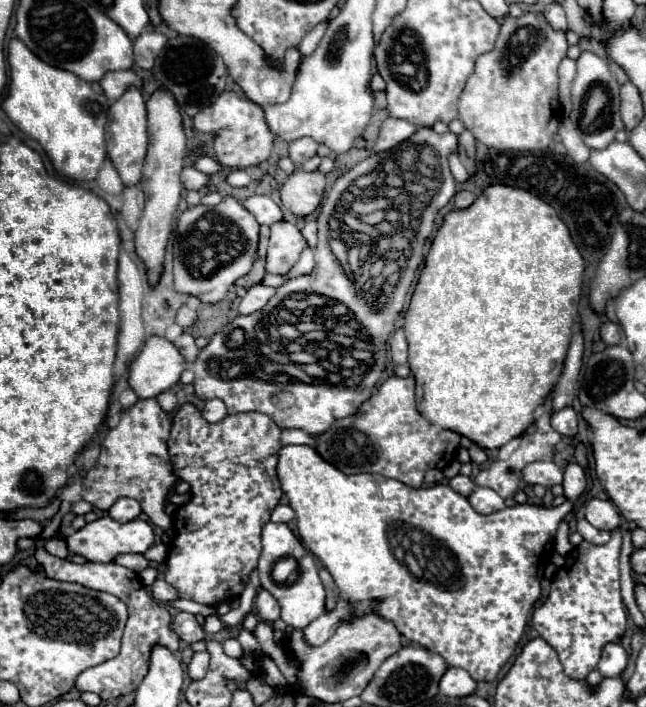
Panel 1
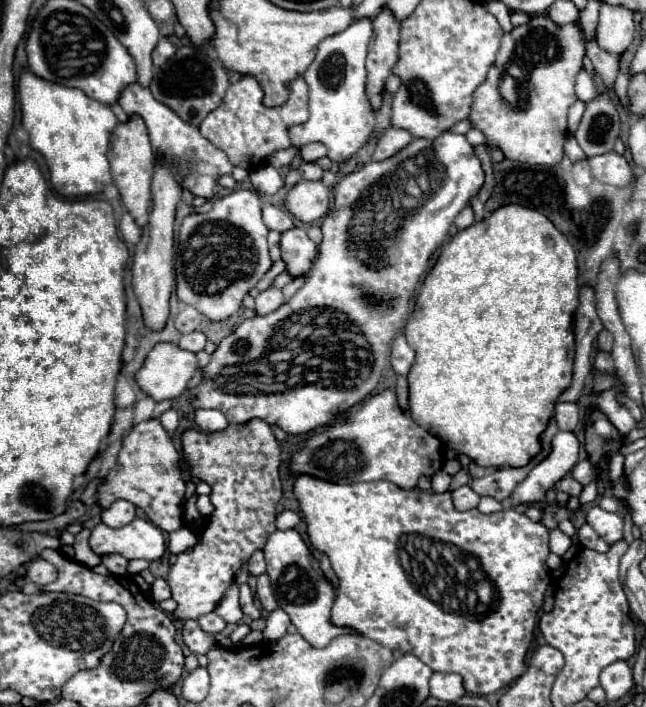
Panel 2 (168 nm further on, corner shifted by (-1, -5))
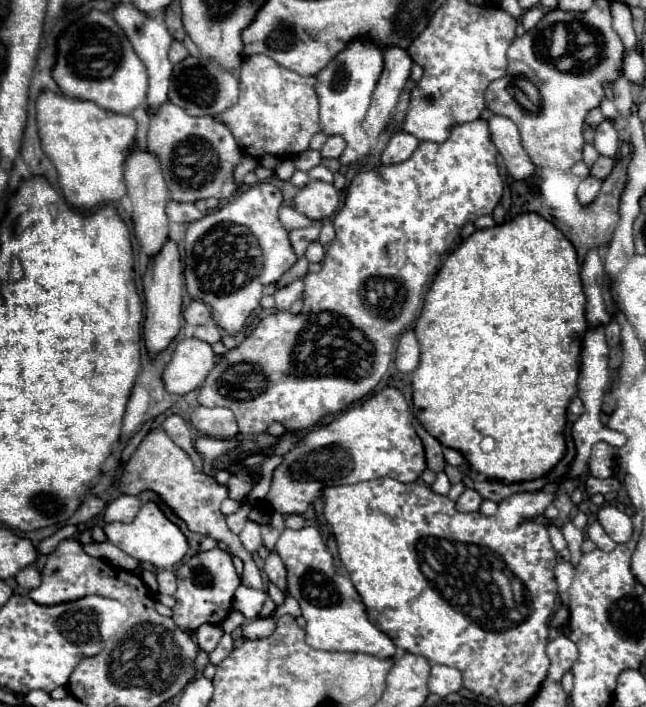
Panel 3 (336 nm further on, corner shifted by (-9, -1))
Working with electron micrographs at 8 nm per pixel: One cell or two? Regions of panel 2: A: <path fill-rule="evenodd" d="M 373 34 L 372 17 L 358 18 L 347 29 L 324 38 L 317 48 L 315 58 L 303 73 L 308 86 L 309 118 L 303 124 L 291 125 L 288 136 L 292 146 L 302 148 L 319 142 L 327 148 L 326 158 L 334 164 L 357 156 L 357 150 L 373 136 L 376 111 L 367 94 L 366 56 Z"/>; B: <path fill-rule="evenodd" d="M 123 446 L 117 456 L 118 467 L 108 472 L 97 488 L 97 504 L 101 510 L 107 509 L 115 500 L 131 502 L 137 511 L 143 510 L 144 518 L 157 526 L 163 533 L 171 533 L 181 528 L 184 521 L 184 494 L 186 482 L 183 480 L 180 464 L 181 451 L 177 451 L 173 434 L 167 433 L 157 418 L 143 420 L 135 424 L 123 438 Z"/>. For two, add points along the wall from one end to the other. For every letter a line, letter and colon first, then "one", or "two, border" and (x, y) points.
A: one
B: one

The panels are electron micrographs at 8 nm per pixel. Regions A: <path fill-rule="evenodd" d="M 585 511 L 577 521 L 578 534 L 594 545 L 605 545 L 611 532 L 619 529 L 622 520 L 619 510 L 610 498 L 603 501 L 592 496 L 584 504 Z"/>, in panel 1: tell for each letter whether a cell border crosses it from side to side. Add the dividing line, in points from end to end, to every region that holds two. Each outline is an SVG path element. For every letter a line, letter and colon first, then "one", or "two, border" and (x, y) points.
A: two, border (582, 516), (597, 528), (610, 532)

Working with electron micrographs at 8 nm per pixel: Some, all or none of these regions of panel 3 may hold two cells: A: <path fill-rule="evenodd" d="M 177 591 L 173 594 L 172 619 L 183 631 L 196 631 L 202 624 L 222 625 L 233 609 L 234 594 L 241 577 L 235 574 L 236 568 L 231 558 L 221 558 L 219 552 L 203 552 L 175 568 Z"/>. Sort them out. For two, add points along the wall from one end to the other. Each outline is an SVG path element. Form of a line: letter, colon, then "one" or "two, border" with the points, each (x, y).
A: one

